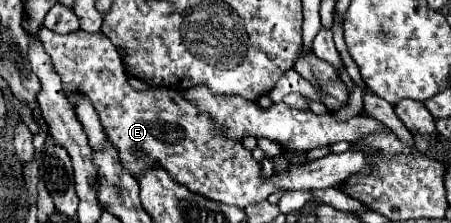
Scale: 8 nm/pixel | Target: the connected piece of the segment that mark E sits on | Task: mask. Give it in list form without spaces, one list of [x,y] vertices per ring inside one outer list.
[[[46,27],[40,29],[40,41],[44,51],[50,55],[52,67],[62,79],[64,95],[80,93],[90,99],[94,105],[104,133],[118,149],[120,163],[128,173],[140,179],[146,169],[154,169],[160,165],[168,171],[174,181],[210,197],[212,201],[220,201],[224,205],[250,205],[260,203],[268,195],[276,191],[292,191],[292,189],[328,189],[340,185],[352,173],[370,173],[370,155],[360,151],[346,153],[330,153],[322,159],[290,165],[282,173],[272,173],[268,179],[262,177],[262,165],[252,157],[248,149],[240,141],[230,141],[212,125],[212,117],[208,113],[200,113],[190,101],[182,97],[176,89],[148,89],[136,91],[124,77],[122,59],[112,45],[112,41],[104,33],[88,33],[74,31],[68,35],[56,35]]]

